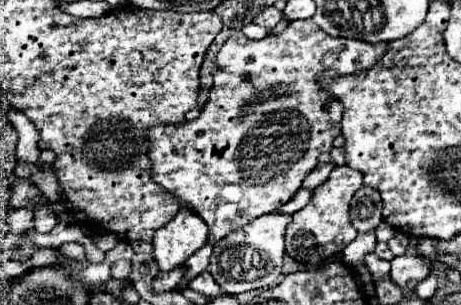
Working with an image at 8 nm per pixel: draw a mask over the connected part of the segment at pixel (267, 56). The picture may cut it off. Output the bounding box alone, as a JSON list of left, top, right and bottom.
[147,20,387,244]

